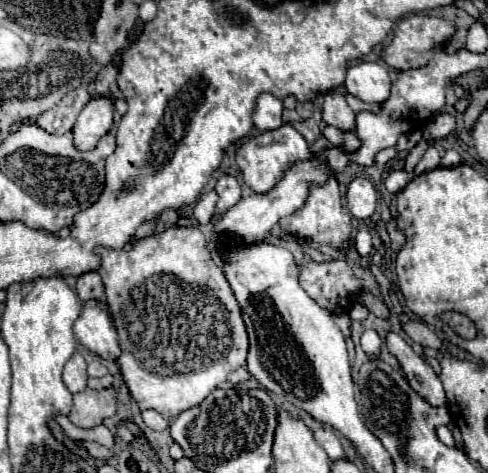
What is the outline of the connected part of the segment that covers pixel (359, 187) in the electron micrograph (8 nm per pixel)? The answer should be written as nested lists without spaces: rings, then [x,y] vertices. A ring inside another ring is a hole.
[[[356,177],[348,183],[346,207],[356,219],[372,217],[372,213],[376,209],[376,203],[378,203],[378,195],[376,195],[374,185],[368,179]]]

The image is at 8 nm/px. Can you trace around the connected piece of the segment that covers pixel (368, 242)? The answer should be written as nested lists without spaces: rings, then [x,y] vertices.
[[[362,225],[362,227],[360,227],[360,231],[356,233],[354,249],[358,251],[358,255],[360,255],[360,257],[364,257],[364,255],[368,255],[368,253],[372,251],[372,239],[370,239],[370,233],[368,233],[368,229],[366,229],[364,225]]]

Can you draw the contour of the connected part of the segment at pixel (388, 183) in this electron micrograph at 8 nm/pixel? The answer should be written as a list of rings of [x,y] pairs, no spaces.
[[[405,170],[393,171],[385,180],[385,187],[391,194],[402,190],[415,177],[414,172]]]

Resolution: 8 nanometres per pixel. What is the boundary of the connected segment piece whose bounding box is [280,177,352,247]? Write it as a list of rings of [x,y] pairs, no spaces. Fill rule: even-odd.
[[[334,177],[328,179],[326,185],[322,187],[314,187],[306,205],[302,209],[298,209],[294,215],[284,217],[280,221],[280,227],[284,233],[296,235],[296,237],[304,237],[304,239],[314,239],[316,243],[324,243],[324,245],[338,245],[342,247],[342,243],[350,237],[352,233],[352,223],[350,223],[350,215],[346,211],[342,211],[342,197],[338,191],[338,183]]]

